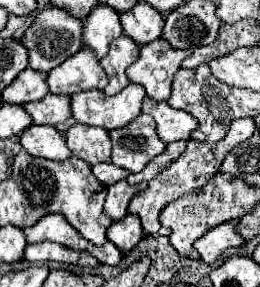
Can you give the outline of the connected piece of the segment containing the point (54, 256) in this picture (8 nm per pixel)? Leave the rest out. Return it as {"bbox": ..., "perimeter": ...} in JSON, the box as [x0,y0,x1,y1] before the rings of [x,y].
{"bbox":[24,242,98,266],"perimeter":[[[38,242],[38,244],[26,244],[24,248],[24,258],[28,262],[64,262],[72,266],[96,266],[98,260],[94,256],[88,256],[86,252],[78,252],[66,246],[60,246],[56,242]]]}

